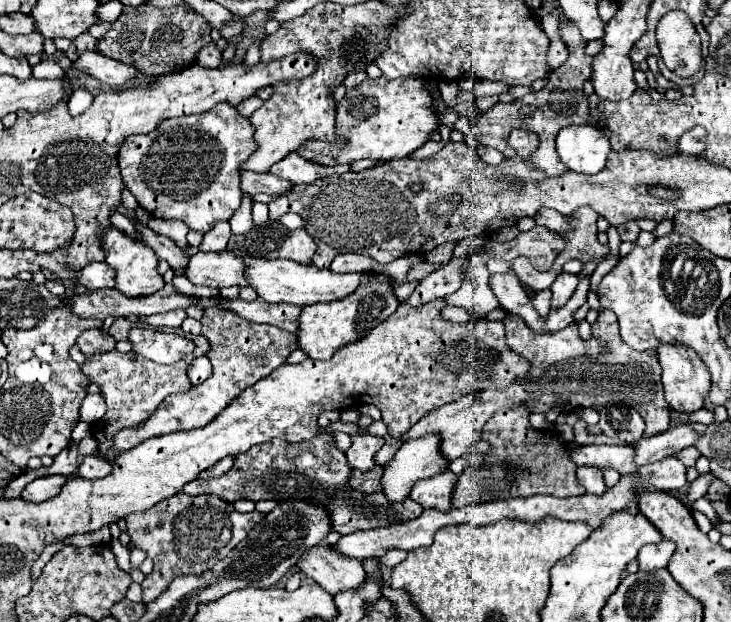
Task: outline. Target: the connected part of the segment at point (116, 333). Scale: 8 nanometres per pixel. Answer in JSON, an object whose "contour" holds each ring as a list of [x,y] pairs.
{"contour":[[[117,318],[110,327],[109,334],[116,340],[121,341],[126,339],[130,329],[136,326],[136,323],[131,323],[125,318]]]}

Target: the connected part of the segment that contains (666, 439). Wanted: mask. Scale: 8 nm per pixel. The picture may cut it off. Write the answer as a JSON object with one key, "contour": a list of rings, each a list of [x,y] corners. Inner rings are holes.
{"contour":[[[688,424],[668,428],[666,432],[650,436],[650,438],[642,438],[642,440],[638,440],[638,444],[634,444],[636,464],[646,466],[646,464],[658,462],[658,460],[662,460],[666,456],[674,456],[682,448],[694,446],[694,442],[698,438],[700,438],[700,434],[696,434],[692,430],[692,426],[688,426]]]}

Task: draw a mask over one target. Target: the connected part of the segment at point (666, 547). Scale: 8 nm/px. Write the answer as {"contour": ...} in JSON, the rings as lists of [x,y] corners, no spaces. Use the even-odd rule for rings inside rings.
{"contour":[[[662,540],[658,544],[646,544],[640,548],[640,554],[638,554],[640,570],[666,568],[672,554],[674,554],[674,542],[670,540]]]}

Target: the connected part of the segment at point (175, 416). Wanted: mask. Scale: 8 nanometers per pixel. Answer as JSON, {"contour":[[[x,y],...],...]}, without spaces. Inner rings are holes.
{"contour":[[[214,308],[204,310],[202,318],[202,336],[210,342],[210,362],[212,362],[212,376],[192,386],[188,392],[168,396],[154,414],[140,426],[140,428],[124,428],[114,436],[114,444],[106,454],[100,454],[106,460],[114,460],[126,450],[136,448],[148,438],[180,432],[180,430],[194,430],[210,424],[242,390],[256,384],[258,380],[266,378],[272,370],[276,370],[292,350],[296,350],[296,336],[268,324],[254,324],[246,322],[240,316],[232,316],[226,312],[218,312]],[[224,314],[224,316],[222,316]]]}

